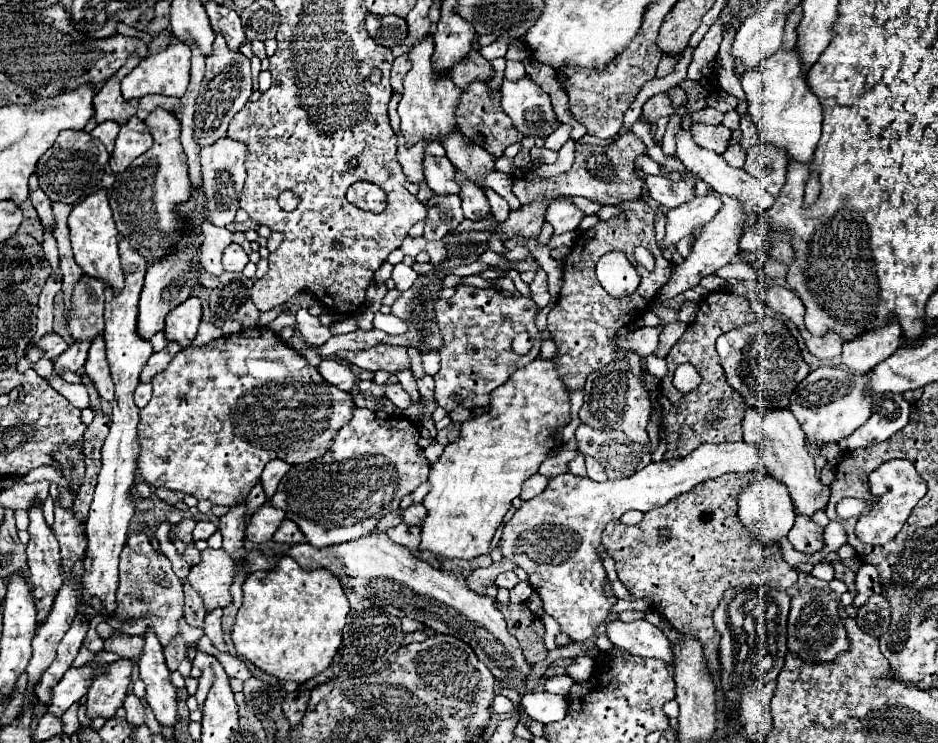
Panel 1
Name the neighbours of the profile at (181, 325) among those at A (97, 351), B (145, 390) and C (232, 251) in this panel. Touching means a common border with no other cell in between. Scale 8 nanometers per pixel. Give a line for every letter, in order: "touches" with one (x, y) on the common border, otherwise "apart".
A: apart
B: apart
C: apart

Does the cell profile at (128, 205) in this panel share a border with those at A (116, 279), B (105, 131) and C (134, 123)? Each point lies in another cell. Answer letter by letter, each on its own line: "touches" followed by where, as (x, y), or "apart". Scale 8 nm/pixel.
A: touches (112, 214)
B: apart
C: touches (145, 151)

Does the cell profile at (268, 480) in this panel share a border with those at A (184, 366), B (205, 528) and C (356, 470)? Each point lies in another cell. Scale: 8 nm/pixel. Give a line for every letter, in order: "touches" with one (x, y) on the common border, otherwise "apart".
A: touches (270, 460)
B: apart
C: touches (279, 481)

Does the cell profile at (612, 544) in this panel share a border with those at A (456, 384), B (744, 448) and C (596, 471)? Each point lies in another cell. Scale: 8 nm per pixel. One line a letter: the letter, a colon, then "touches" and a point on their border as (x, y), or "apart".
A: apart
B: touches (689, 490)
C: apart

